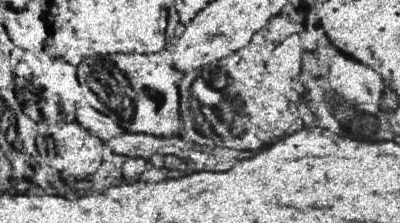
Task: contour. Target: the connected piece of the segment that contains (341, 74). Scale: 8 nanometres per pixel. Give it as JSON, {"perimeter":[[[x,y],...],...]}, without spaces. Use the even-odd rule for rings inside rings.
{"perimeter":[[[340,55],[336,57],[336,63],[332,65],[332,81],[334,81],[334,87],[340,95],[344,95],[348,101],[354,99],[354,103],[380,103],[380,95],[384,95],[384,79],[380,83],[380,75],[354,61],[352,57],[346,57]],[[376,85],[376,93],[374,93],[374,87]],[[352,97],[352,99],[350,99]]]}

